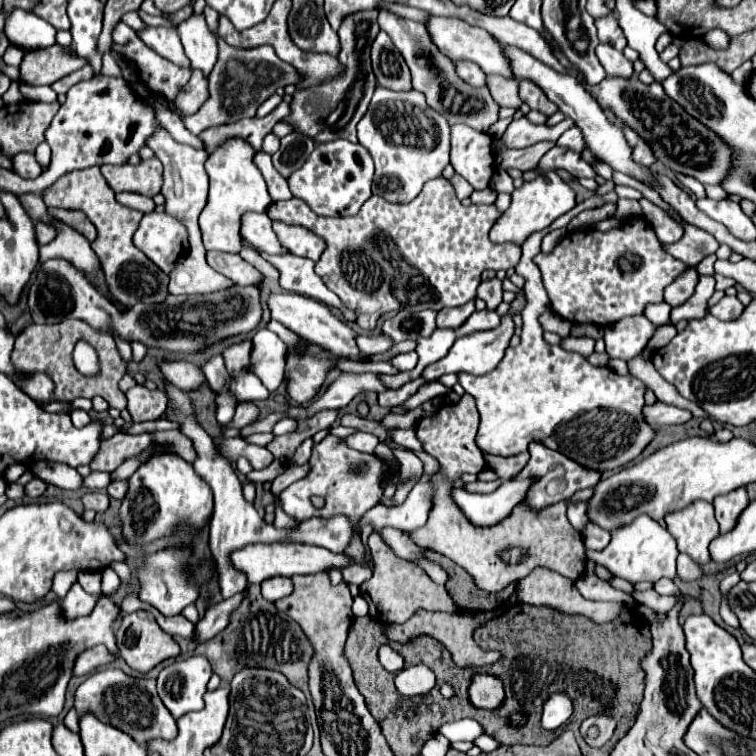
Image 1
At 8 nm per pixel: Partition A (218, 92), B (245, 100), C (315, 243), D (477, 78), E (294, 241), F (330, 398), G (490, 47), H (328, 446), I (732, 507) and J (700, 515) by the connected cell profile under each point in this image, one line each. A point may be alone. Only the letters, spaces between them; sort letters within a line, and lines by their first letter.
A B
C E
D
F
G
H
I
J

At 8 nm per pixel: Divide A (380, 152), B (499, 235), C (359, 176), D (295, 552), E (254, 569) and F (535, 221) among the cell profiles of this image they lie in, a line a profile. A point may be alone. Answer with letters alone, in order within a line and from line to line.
A
B F
C
D E

